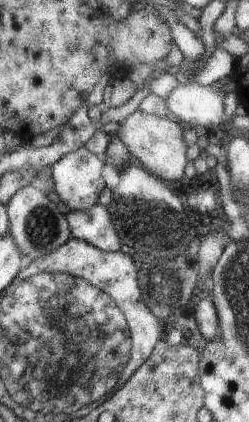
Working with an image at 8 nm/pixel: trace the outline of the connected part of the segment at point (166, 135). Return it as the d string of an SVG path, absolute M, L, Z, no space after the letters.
M134 111L119 123L114 135L120 143L126 147L126 151L140 165L161 181L172 184L183 176L184 167L188 161L186 156L187 144L182 132L186 127L177 119L169 117L157 117L152 114Z

